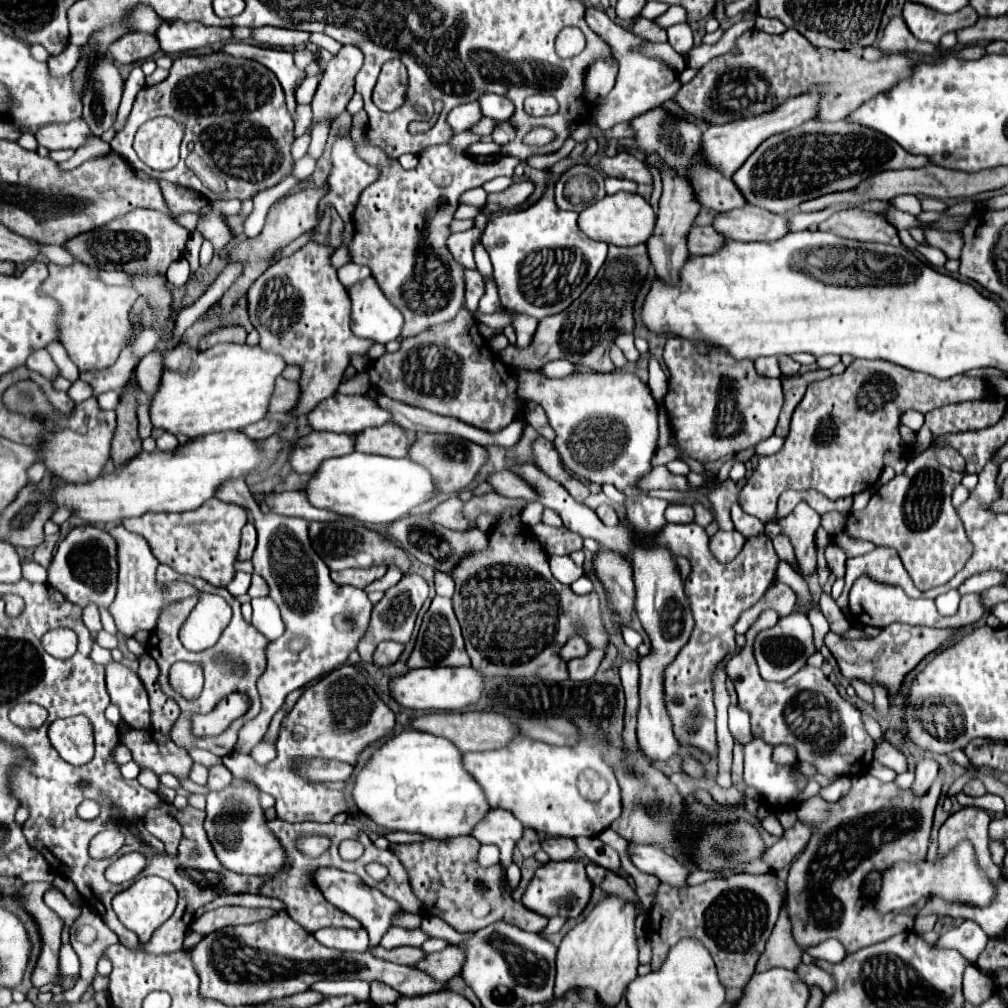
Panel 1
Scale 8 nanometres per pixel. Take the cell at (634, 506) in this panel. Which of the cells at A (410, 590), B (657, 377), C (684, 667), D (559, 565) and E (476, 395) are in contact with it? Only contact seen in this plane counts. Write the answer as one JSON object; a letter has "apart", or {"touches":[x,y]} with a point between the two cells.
{"A":"apart","B":{"touches":[651,395]},"C":{"touches":[659,532]},"D":"apart","E":{"touches":[518,389]}}

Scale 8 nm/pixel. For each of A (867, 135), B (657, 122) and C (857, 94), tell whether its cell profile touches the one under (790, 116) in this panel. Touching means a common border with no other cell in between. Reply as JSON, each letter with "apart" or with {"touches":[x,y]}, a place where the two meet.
{"A":{"touches":[769,137]},"B":{"touches":[707,160]},"C":{"touches":[775,106]}}

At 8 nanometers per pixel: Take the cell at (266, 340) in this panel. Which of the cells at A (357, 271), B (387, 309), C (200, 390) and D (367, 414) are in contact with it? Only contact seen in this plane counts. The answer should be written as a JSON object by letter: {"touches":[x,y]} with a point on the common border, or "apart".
{"A":{"touches":[339,280]},"B":{"touches":[350,320]},"C":{"touches":[275,351]},"D":{"touches":[322,401]}}

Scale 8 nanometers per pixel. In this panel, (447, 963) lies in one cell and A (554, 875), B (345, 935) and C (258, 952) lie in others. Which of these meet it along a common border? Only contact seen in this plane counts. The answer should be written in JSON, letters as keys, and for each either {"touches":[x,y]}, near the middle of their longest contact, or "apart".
{"A":"apart","B":"apart","C":{"touches":[430,974]}}

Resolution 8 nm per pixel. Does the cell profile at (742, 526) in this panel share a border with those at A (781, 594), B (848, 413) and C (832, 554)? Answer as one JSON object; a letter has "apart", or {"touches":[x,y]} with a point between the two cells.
{"A":"apart","B":{"touches":[750,514]},"C":"apart"}

